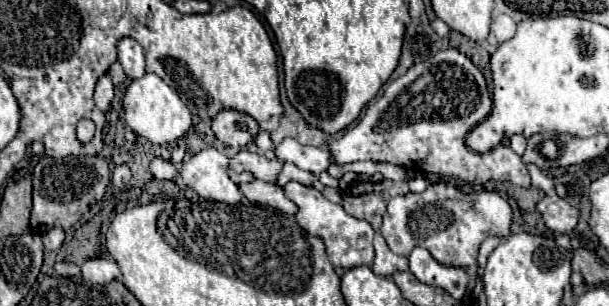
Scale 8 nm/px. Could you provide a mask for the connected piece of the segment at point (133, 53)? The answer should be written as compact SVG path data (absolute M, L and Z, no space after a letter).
M123 38L117 48L119 48L119 62L127 78L131 80L141 78L145 74L145 58L143 58L143 48L139 46L139 42L133 38Z

